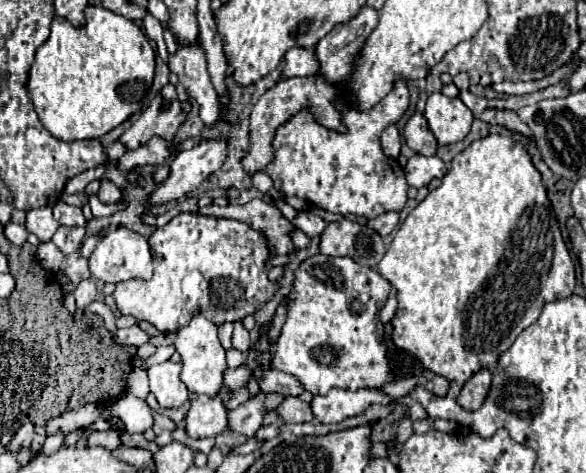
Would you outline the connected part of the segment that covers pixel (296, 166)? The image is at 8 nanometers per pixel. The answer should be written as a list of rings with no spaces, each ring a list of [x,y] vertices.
[[[396,81],[392,93],[364,113],[348,107],[342,99],[336,107],[348,125],[346,133],[324,129],[308,111],[294,115],[288,123],[278,127],[274,137],[276,159],[268,165],[274,187],[284,195],[300,197],[314,207],[340,215],[374,219],[388,211],[402,211],[408,201],[408,183],[400,163],[382,153],[380,133],[404,115],[408,103],[410,97],[404,81]]]

